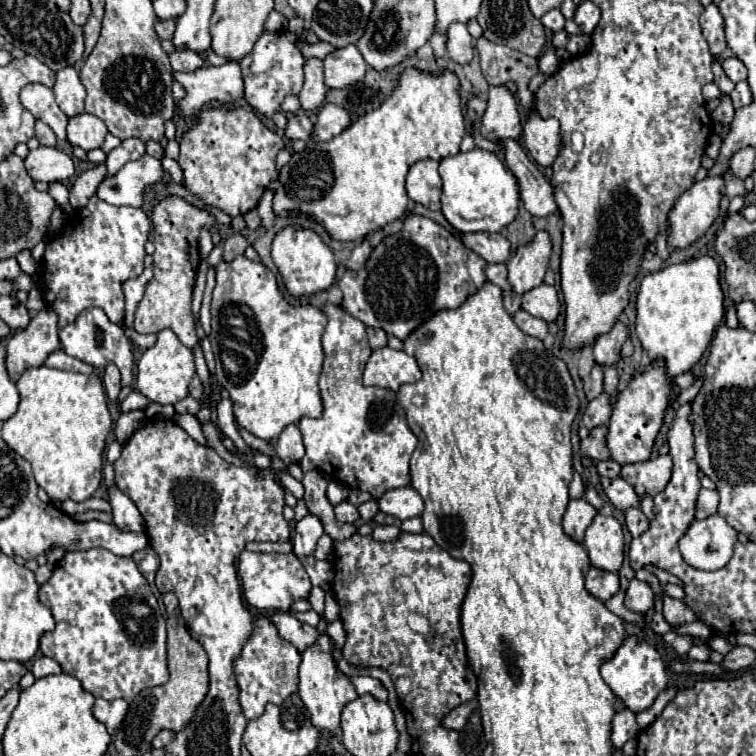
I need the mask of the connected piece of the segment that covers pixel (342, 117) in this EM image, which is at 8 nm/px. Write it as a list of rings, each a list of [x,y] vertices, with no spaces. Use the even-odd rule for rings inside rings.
[[[327,103],[317,113],[317,123],[313,125],[311,139],[313,141],[329,141],[331,137],[335,137],[343,129],[347,129],[349,123],[351,123],[351,117],[343,107]]]

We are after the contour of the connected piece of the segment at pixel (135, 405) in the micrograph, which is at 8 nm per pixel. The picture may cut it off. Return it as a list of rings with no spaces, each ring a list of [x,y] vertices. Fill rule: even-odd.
[[[131,391],[129,397],[125,399],[125,407],[121,407],[121,411],[131,411],[131,409],[147,409],[151,401],[145,399],[145,395],[141,395],[139,391]]]

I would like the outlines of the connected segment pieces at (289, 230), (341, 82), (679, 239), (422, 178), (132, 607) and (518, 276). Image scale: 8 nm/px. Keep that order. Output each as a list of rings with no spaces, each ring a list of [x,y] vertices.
[[[301,225],[283,227],[273,239],[271,257],[273,257],[277,269],[279,269],[283,281],[285,281],[285,285],[293,297],[315,295],[315,293],[331,287],[331,283],[335,281],[335,271],[337,271],[335,255],[323,243],[319,233],[313,229],[303,229]]]
[[[355,45],[335,49],[325,57],[325,83],[331,89],[343,89],[365,77],[367,63]]]
[[[707,177],[699,183],[693,183],[685,193],[679,195],[679,199],[673,205],[673,209],[669,211],[669,219],[667,219],[667,231],[665,231],[667,245],[671,245],[673,249],[685,249],[691,243],[695,243],[713,225],[713,221],[719,215],[721,187],[723,187],[721,177]]]
[[[423,159],[411,165],[407,173],[407,195],[415,203],[421,203],[427,209],[439,211],[441,203],[441,177],[437,171],[439,163],[433,159]]]
[[[93,547],[93,551],[69,551],[55,565],[49,581],[39,587],[37,597],[55,619],[55,629],[43,633],[39,641],[43,655],[55,659],[65,673],[77,677],[91,695],[131,701],[139,691],[169,681],[165,619],[133,559],[117,557],[111,551],[101,551],[101,547]]]
[[[539,231],[529,243],[521,245],[507,261],[509,283],[513,285],[513,291],[527,293],[529,289],[541,285],[549,267],[549,257],[551,235],[547,231]]]

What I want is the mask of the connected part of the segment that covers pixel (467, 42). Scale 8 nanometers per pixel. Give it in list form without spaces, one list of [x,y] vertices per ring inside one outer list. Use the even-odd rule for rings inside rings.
[[[451,23],[447,31],[447,53],[457,63],[469,63],[473,57],[473,37],[465,23]]]

